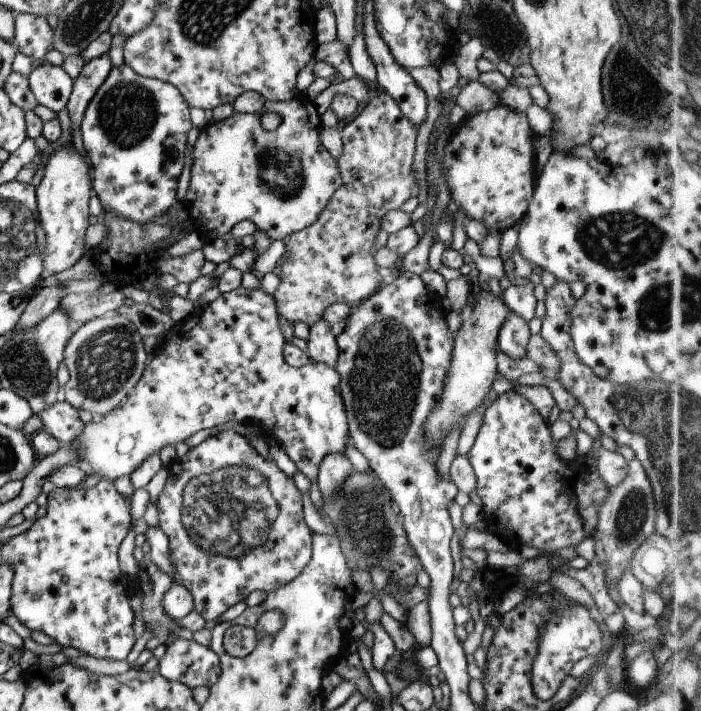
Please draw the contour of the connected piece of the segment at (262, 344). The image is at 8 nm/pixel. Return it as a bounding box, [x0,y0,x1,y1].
[70,286,349,482]

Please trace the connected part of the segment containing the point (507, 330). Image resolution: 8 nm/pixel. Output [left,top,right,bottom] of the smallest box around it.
[497,311,529,360]

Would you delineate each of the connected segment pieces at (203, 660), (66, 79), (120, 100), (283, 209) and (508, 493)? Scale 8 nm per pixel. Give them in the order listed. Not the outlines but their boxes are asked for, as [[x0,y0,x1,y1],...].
[[155,638,221,689],[26,65,72,113],[80,63,191,224],[181,91,341,240],[466,390,610,552]]

